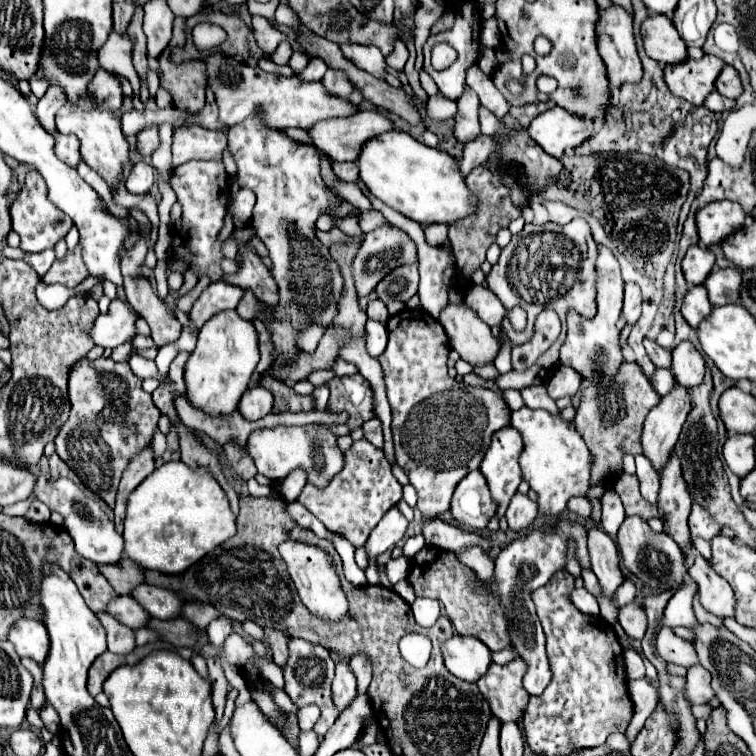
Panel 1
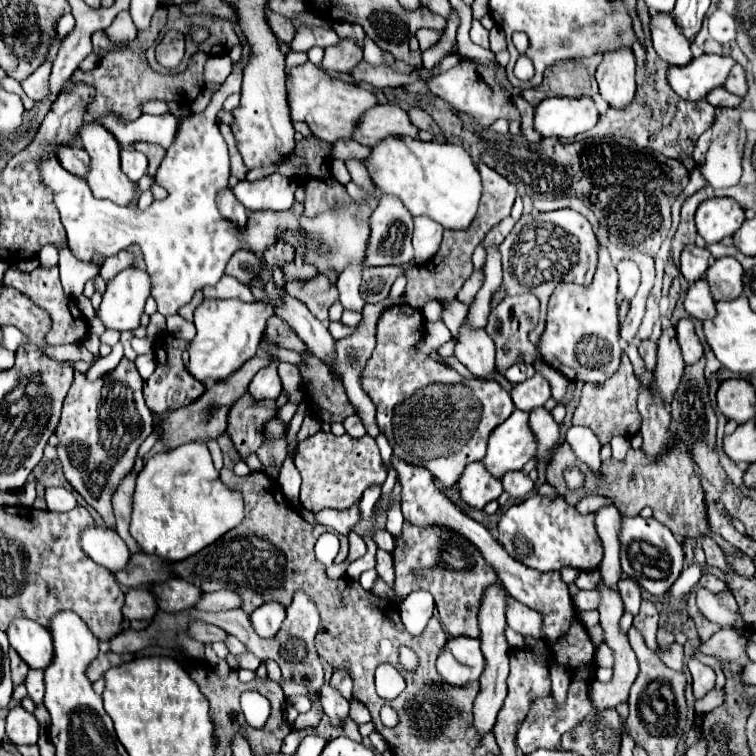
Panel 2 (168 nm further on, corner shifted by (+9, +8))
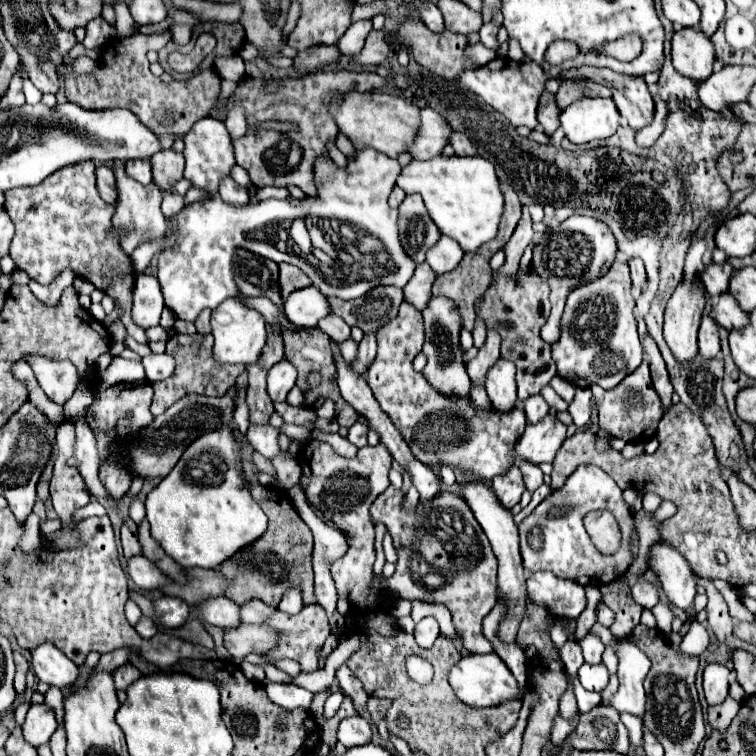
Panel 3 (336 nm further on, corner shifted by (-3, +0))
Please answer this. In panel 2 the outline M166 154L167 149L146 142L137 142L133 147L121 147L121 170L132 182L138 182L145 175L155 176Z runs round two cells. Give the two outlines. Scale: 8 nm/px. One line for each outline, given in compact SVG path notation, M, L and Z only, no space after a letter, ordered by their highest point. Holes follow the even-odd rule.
M137 142L137 144L133 144L133 147L137 152L141 152L147 157L147 175L155 176L157 168L160 167L160 163L167 154L167 149L162 148L160 145L146 142Z
M121 147L120 164L124 175L132 182L138 182L147 175L148 159L134 147Z

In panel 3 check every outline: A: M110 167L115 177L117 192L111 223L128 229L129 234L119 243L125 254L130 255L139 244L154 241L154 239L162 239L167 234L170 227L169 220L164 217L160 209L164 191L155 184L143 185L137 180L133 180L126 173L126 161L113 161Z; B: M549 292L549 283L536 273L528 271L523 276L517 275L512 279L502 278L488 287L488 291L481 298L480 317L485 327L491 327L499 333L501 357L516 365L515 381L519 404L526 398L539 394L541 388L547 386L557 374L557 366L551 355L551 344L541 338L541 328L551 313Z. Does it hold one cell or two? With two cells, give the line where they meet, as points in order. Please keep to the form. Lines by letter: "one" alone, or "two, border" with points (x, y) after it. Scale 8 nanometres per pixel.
A: one
B: one

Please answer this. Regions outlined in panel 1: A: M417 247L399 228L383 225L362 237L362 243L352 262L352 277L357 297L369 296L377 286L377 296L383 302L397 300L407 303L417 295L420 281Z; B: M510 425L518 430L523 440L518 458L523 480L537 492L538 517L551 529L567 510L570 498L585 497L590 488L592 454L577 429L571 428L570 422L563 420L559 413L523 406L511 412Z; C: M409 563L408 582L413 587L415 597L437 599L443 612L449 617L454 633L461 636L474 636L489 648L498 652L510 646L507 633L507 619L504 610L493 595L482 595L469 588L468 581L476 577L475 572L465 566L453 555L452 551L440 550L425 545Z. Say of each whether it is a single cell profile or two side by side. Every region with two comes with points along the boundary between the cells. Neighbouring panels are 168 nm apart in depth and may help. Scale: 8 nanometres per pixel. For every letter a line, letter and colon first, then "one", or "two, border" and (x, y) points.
A: two, border (416, 261), (393, 268), (377, 285)
B: one
C: one

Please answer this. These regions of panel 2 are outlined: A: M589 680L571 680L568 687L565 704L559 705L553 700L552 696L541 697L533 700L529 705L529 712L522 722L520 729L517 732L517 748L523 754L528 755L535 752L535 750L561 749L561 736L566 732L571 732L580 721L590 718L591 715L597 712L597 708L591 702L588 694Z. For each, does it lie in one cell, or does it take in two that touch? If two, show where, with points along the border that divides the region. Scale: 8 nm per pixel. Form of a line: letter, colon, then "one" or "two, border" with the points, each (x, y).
A: one

